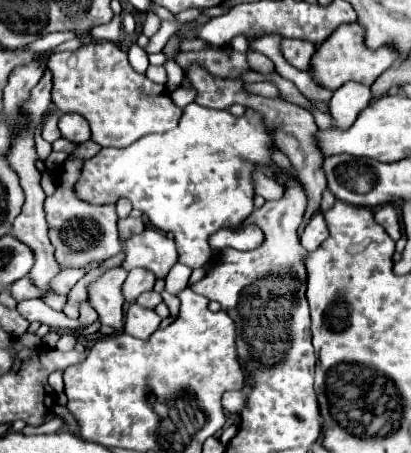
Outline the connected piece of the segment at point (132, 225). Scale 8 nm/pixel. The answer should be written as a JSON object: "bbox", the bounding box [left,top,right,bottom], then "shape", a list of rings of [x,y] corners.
{"bbox":[119,217,145,239],"shape":[[[131,217],[119,219],[119,235],[121,235],[123,239],[127,239],[127,237],[131,237],[131,235],[137,235],[137,233],[141,233],[143,229],[145,229],[145,225],[143,225],[141,219],[131,219]]]}

